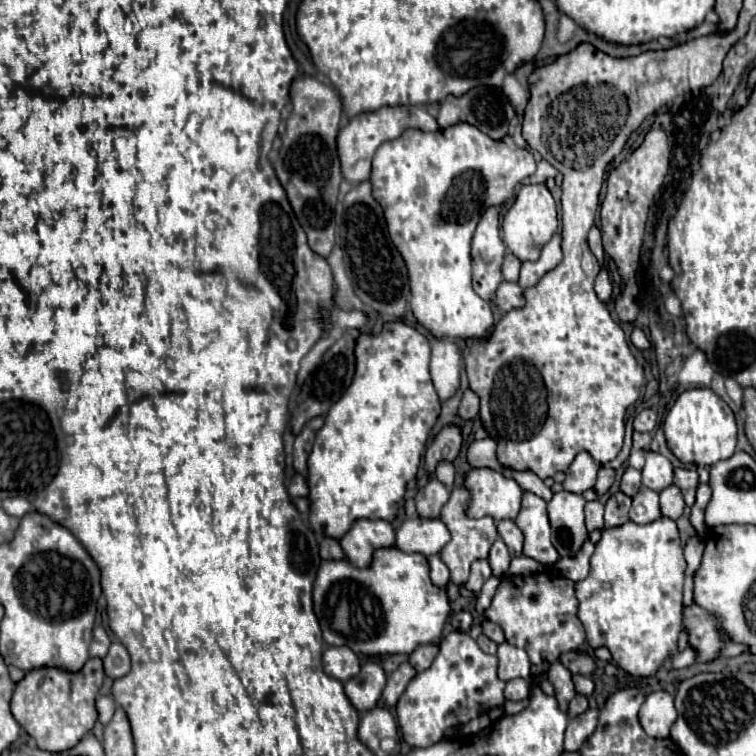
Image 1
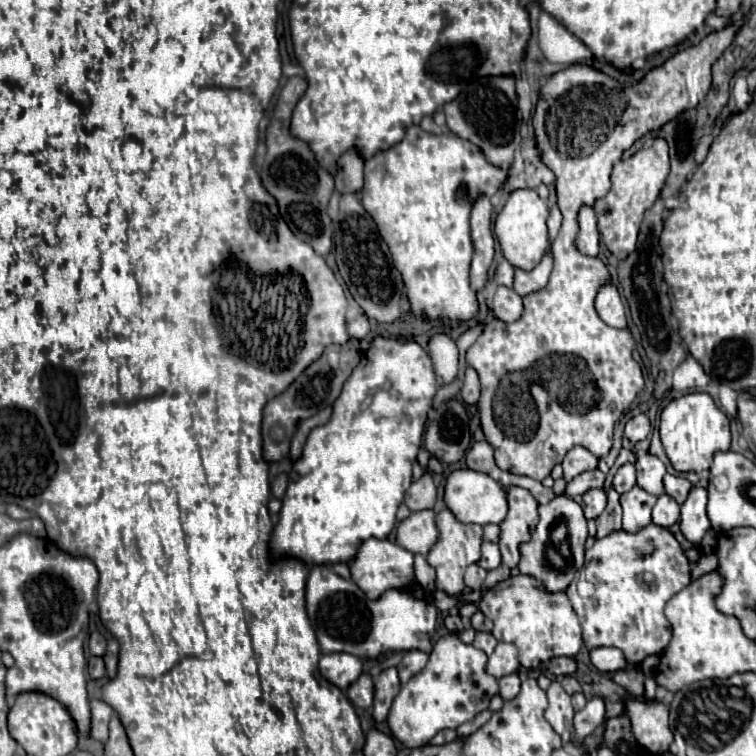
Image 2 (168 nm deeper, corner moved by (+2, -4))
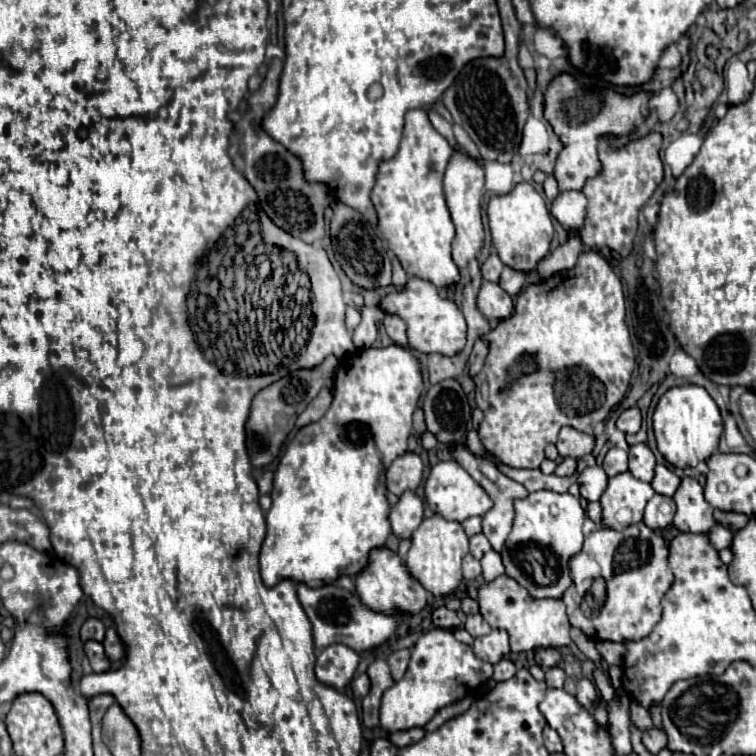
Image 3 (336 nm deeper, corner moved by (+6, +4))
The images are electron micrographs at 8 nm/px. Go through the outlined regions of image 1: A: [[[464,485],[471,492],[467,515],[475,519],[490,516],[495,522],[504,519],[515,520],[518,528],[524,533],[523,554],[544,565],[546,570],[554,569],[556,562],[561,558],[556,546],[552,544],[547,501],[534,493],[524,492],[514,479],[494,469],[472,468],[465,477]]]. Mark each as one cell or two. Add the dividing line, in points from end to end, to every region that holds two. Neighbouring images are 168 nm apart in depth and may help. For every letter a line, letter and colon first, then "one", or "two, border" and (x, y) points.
A: two, border (524, 492), (521, 496), (519, 511), (515, 519)

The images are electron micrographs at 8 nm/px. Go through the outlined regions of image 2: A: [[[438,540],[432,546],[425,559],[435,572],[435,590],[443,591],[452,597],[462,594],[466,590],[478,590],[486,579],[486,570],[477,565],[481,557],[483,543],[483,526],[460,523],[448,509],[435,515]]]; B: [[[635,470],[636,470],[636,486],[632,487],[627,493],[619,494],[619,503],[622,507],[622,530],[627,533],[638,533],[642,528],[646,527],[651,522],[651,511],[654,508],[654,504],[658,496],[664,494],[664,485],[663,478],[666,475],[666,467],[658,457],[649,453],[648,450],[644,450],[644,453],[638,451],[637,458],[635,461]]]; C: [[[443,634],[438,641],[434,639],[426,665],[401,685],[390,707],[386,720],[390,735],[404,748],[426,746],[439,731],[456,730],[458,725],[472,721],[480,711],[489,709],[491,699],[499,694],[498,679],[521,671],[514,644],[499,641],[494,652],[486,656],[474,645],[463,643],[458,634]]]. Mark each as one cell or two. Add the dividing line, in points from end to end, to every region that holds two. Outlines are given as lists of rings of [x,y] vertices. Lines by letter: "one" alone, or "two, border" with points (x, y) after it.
A: two, border (476, 564), (472, 563), (463, 573), (462, 580), (466, 589)
B: two, border (636, 486), (650, 492), (656, 498)
C: two, border (488, 656), (484, 669), (497, 679)

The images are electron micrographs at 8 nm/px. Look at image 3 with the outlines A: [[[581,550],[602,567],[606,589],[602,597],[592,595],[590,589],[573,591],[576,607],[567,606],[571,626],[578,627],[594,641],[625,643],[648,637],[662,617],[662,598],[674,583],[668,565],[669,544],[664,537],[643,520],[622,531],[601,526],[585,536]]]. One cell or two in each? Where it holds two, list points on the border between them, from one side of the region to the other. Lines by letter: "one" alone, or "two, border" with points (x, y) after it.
A: one

